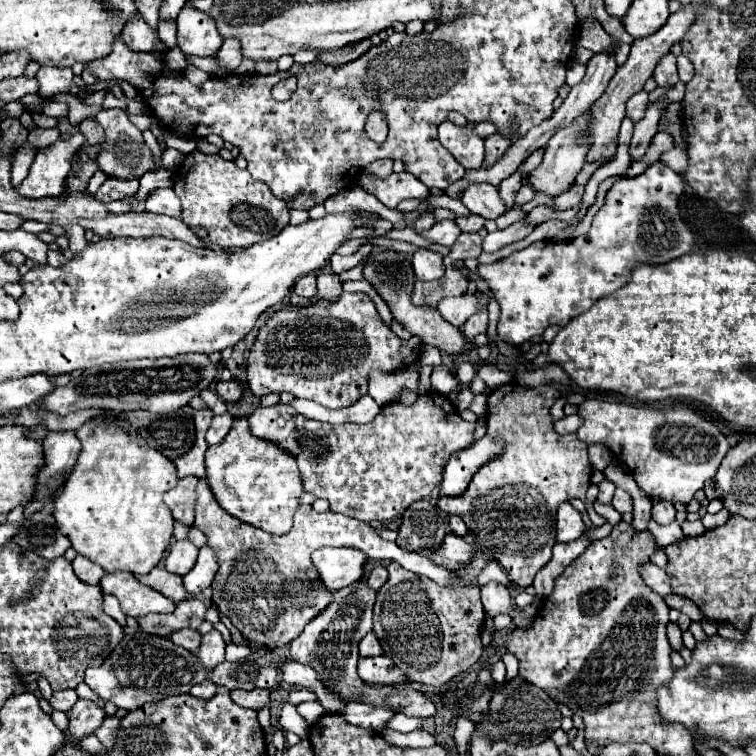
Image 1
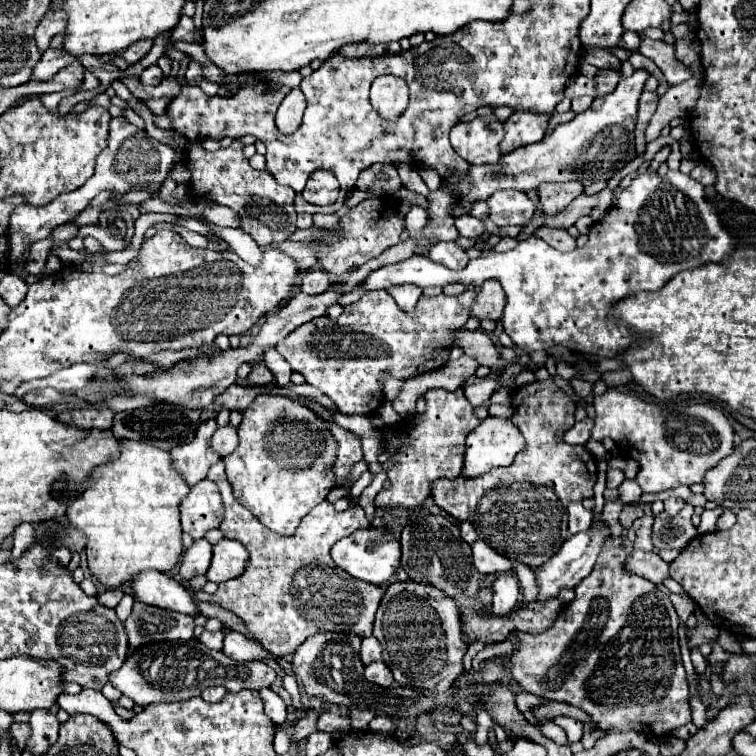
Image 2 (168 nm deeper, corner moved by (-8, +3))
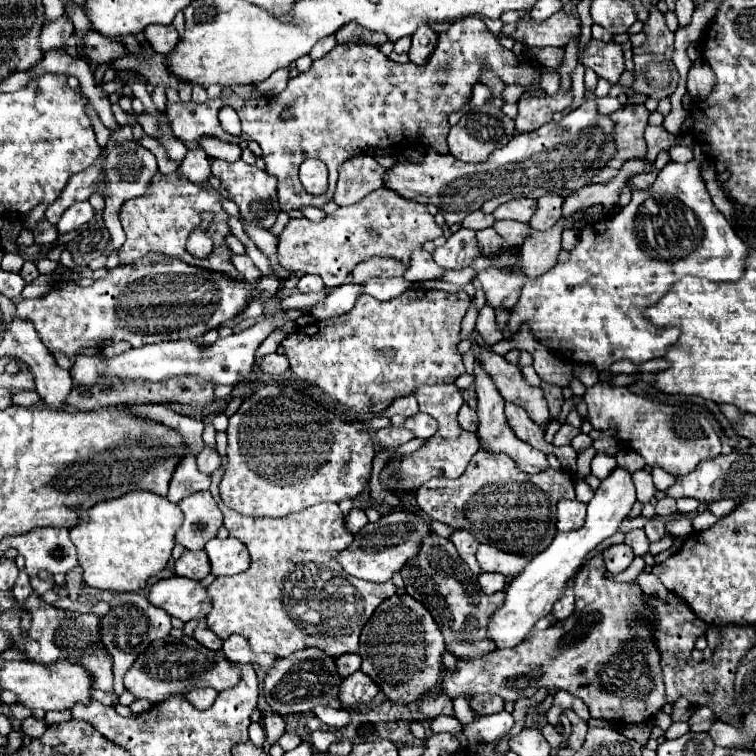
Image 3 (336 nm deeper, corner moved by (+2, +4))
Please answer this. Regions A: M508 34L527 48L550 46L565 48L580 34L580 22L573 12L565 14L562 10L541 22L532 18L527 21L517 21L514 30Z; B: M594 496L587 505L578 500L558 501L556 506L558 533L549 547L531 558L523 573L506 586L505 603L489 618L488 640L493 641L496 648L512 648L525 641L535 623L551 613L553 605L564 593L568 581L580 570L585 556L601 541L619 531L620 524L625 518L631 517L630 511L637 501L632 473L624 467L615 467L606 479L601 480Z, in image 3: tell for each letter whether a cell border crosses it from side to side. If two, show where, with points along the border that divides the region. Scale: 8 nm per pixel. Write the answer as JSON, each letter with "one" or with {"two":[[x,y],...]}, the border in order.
{"A":"one","B":{"two":[[586,505],[585,519],[578,529],[558,531]]}}

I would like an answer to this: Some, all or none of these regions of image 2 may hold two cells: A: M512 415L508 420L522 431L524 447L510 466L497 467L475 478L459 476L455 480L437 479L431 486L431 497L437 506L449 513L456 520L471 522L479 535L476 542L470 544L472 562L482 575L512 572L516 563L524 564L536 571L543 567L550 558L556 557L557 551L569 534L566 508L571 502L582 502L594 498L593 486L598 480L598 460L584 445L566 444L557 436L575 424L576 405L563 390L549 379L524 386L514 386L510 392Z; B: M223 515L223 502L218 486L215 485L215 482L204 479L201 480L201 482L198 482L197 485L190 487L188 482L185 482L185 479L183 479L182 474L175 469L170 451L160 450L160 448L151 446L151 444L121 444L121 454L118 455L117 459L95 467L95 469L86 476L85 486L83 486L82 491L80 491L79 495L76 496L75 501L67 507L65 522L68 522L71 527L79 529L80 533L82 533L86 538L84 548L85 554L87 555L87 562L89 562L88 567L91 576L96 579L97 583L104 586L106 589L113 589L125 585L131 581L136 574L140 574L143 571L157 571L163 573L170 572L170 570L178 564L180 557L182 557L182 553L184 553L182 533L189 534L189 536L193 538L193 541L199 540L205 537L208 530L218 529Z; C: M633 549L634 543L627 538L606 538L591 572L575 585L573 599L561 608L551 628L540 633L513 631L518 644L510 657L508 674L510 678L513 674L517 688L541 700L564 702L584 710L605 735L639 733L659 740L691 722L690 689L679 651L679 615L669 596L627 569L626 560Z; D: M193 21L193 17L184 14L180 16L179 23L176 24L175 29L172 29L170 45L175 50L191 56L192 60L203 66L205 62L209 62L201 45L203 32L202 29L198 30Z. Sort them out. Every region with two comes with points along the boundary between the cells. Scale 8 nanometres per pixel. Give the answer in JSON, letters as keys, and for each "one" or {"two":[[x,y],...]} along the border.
{"A":{"two":[[479,539],[482,539],[498,553],[508,557],[515,563]]},"B":{"two":[[190,487],[177,507],[182,532]]},"C":"one","D":{"two":[[170,43],[181,40],[200,44]]}}

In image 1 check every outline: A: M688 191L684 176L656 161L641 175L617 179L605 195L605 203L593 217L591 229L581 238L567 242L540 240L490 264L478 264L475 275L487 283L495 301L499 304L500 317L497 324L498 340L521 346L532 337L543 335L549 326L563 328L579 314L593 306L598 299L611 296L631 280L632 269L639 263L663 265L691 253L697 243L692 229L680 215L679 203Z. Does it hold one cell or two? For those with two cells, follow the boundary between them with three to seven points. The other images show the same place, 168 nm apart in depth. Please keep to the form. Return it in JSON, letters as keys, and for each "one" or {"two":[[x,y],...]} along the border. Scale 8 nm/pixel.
{"A":"one"}

